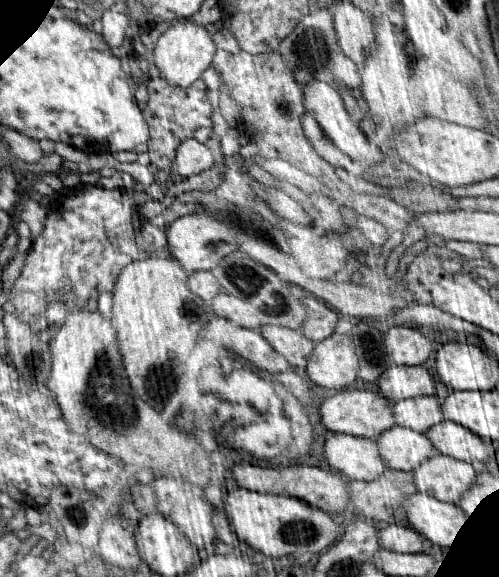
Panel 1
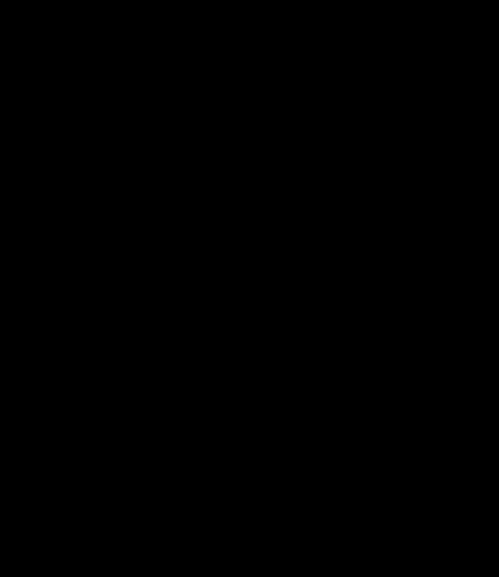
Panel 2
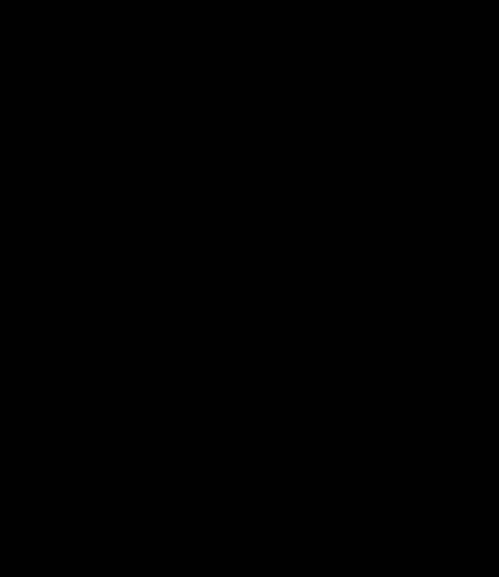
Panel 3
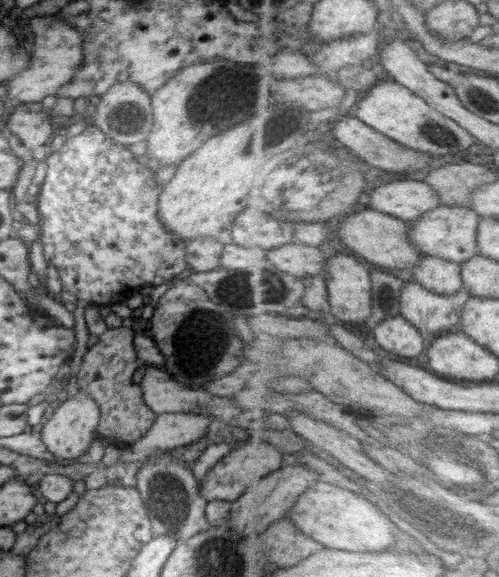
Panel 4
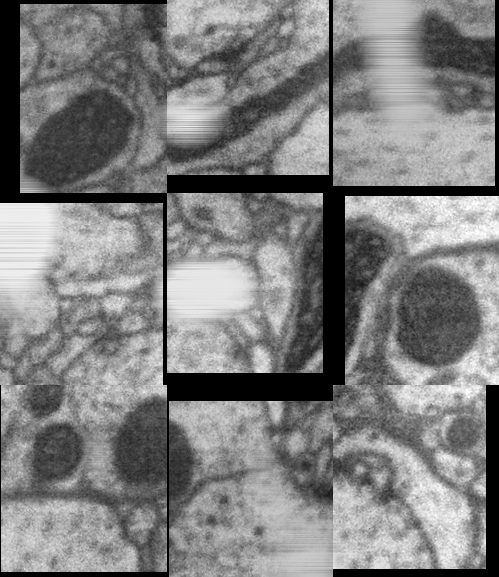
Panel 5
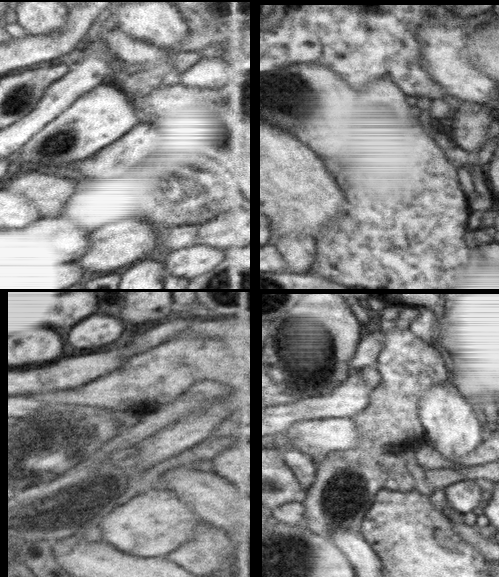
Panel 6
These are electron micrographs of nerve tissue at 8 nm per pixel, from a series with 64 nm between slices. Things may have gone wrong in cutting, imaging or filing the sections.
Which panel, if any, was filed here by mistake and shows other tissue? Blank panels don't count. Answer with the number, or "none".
5

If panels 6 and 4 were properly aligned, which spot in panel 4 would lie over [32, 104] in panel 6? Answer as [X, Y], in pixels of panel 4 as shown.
[465, 102]

